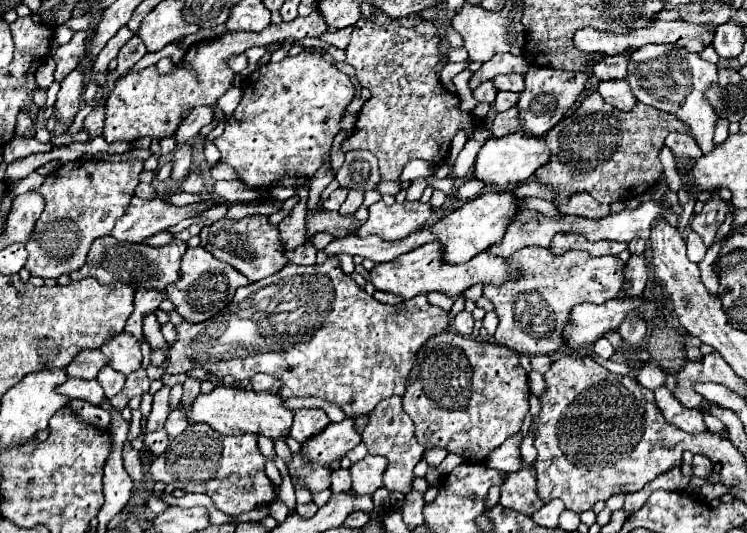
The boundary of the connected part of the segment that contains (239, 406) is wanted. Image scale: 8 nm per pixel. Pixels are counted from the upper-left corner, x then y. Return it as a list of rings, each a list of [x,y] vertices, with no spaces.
[[[216,386],[208,394],[200,394],[190,408],[186,408],[182,402],[178,404],[178,410],[184,414],[188,422],[204,422],[212,426],[220,434],[246,434],[246,432],[260,432],[268,436],[270,440],[276,440],[280,436],[288,436],[288,428],[292,424],[292,410],[286,410],[282,406],[282,398],[278,394],[268,394],[268,392],[254,392],[254,390],[238,390],[230,386]]]

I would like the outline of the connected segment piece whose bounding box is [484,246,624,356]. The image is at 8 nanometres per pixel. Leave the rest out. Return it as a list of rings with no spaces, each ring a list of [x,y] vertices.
[[[528,246],[514,252],[508,260],[512,260],[510,264],[522,272],[522,278],[502,286],[488,284],[484,286],[484,296],[494,304],[494,312],[500,320],[494,342],[526,356],[560,350],[564,344],[562,328],[572,306],[582,302],[604,304],[622,288],[624,262],[618,256],[592,256],[580,250],[552,256],[550,248]]]

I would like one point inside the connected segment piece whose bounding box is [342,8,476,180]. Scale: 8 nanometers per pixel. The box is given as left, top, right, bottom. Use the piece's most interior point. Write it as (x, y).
(409, 114)

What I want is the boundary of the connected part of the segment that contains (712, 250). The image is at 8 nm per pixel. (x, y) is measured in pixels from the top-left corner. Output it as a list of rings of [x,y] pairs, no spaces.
[[[731,235],[724,237],[719,243],[714,243],[711,247],[707,249],[704,259],[698,264],[701,272],[701,280],[708,291],[714,295],[718,296],[719,280],[717,274],[714,272],[714,262],[724,244]]]

